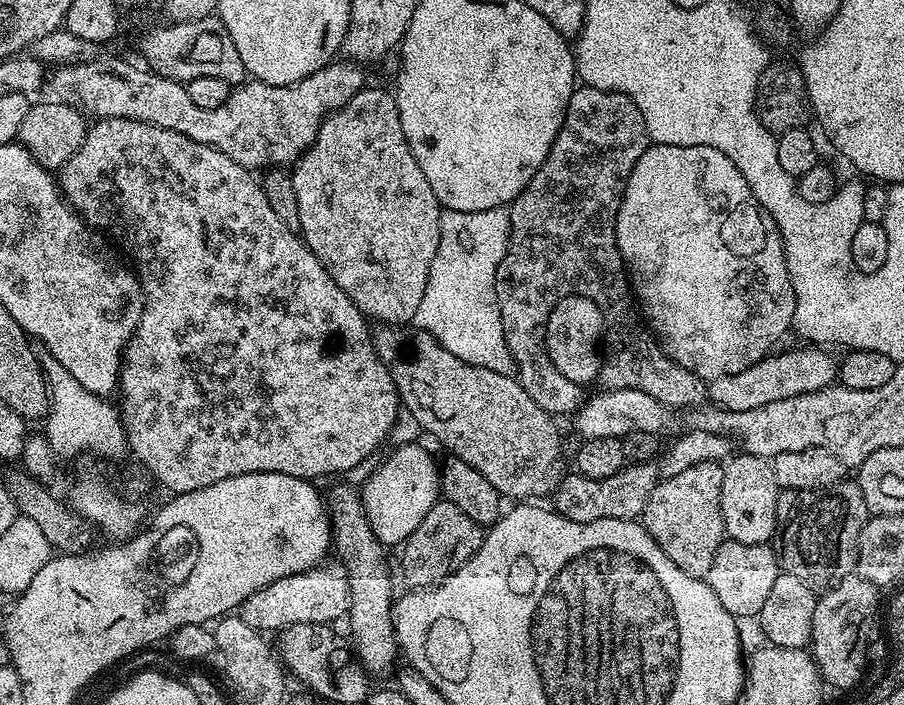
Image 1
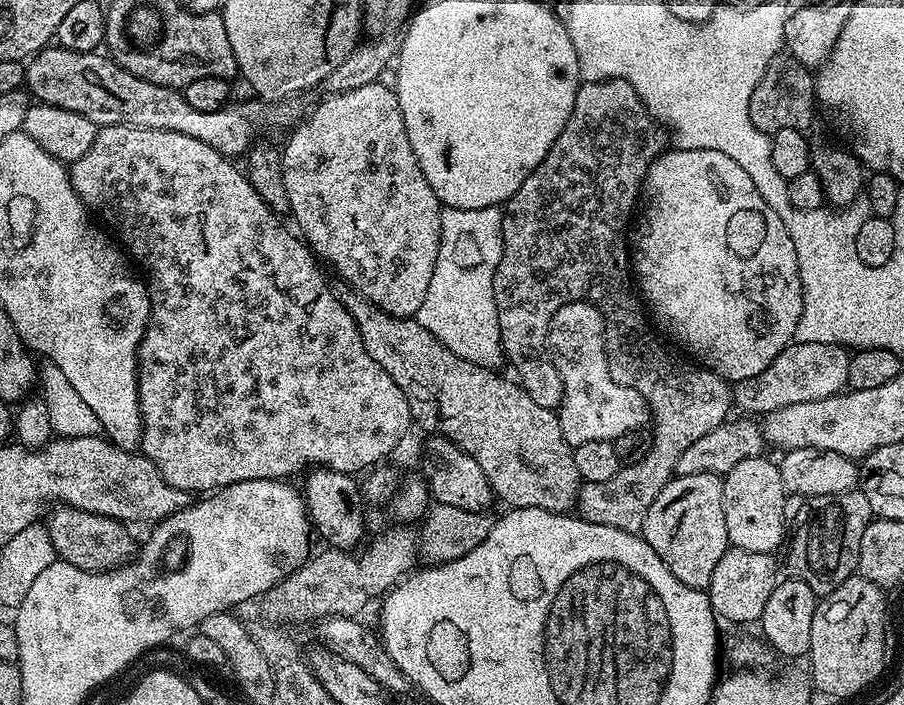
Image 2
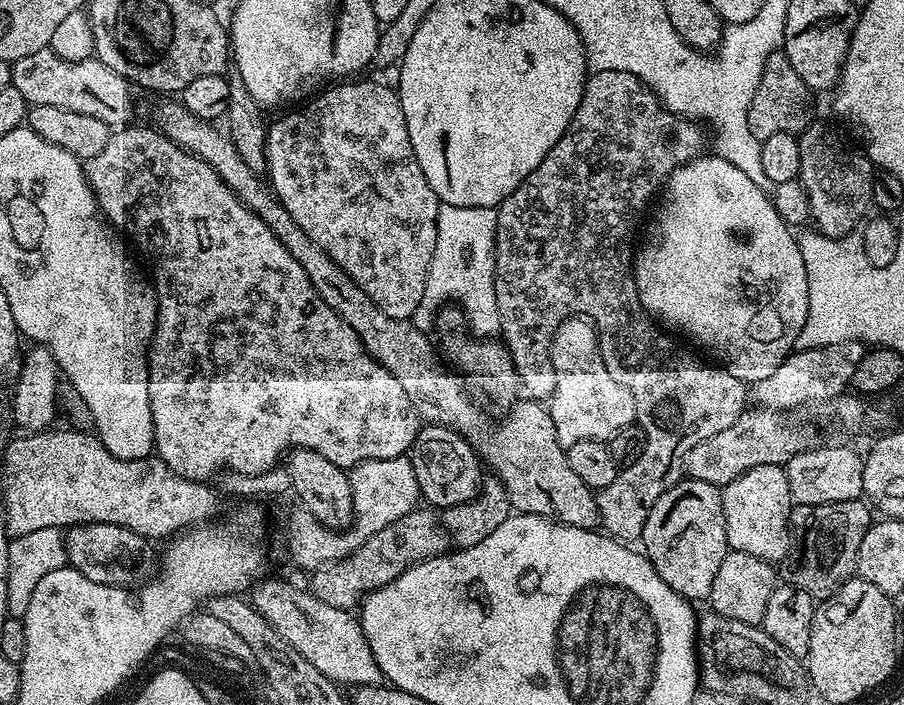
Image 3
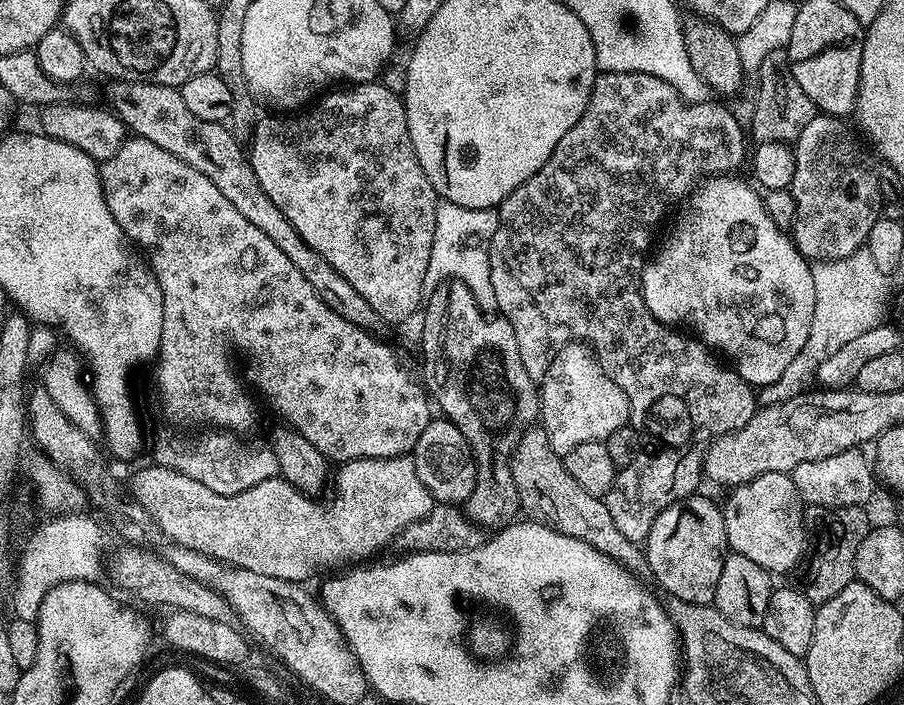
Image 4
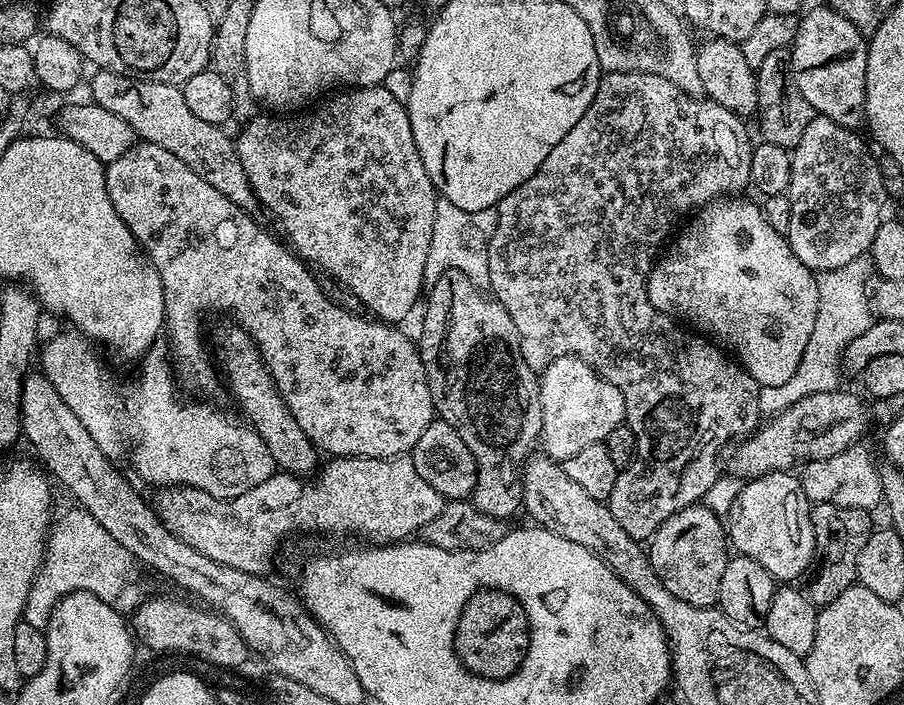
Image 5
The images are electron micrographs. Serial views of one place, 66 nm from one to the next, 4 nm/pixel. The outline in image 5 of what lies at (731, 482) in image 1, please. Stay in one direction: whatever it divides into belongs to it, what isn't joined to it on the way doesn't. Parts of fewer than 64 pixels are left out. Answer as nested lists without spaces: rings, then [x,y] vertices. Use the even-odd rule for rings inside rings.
[[[791,471],[771,472],[744,482],[741,492],[726,515],[726,535],[731,547],[739,555],[758,562],[758,566],[762,566],[762,570],[769,572],[777,582],[796,582],[803,572],[807,573],[814,563],[816,543],[812,525],[812,504],[802,490],[799,475]]]

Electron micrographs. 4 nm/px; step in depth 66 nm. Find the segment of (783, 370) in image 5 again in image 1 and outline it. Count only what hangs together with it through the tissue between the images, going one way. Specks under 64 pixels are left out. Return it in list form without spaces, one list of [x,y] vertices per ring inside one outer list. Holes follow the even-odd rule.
[[[649,143],[647,150],[638,158],[635,166],[632,167],[632,173],[626,182],[624,193],[620,199],[618,214],[616,215],[616,245],[620,251],[621,258],[624,259],[624,267],[630,277],[631,289],[635,299],[638,301],[639,311],[642,313],[643,319],[646,321],[651,333],[656,337],[659,347],[664,349],[664,352],[671,360],[678,362],[678,366],[690,370],[699,380],[711,382],[722,378],[726,374],[739,374],[742,370],[754,366],[754,362],[763,360],[765,356],[769,355],[777,347],[775,344],[784,335],[789,335],[792,327],[792,319],[794,318],[794,310],[796,309],[796,299],[794,298],[794,286],[790,282],[790,270],[786,270],[786,254],[784,253],[784,243],[780,237],[780,231],[774,222],[774,218],[756,201],[754,194],[750,190],[750,186],[746,186],[746,178],[742,178],[742,170],[738,170],[738,166],[729,164],[726,154],[722,154],[722,150],[714,150],[710,146],[670,146],[669,144]]]

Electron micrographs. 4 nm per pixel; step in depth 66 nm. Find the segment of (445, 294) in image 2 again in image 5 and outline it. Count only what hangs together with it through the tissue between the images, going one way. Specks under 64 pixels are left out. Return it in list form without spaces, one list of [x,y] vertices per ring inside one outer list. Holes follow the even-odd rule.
[[[437,199],[434,210],[434,238],[430,238],[430,254],[426,258],[425,285],[430,286],[446,270],[458,270],[478,287],[487,289],[490,269],[487,250],[496,224],[496,208],[486,210],[462,210],[454,202]]]

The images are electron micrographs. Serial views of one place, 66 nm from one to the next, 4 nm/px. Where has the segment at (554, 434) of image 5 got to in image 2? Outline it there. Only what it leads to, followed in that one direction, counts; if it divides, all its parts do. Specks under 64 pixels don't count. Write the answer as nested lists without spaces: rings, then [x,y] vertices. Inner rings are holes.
[[[586,301],[562,306],[550,322],[548,353],[562,378],[564,397],[558,415],[562,438],[566,438],[572,449],[582,446],[582,442],[614,442],[622,434],[649,423],[648,403],[642,394],[630,386],[614,382],[608,373],[605,323],[595,306]]]

